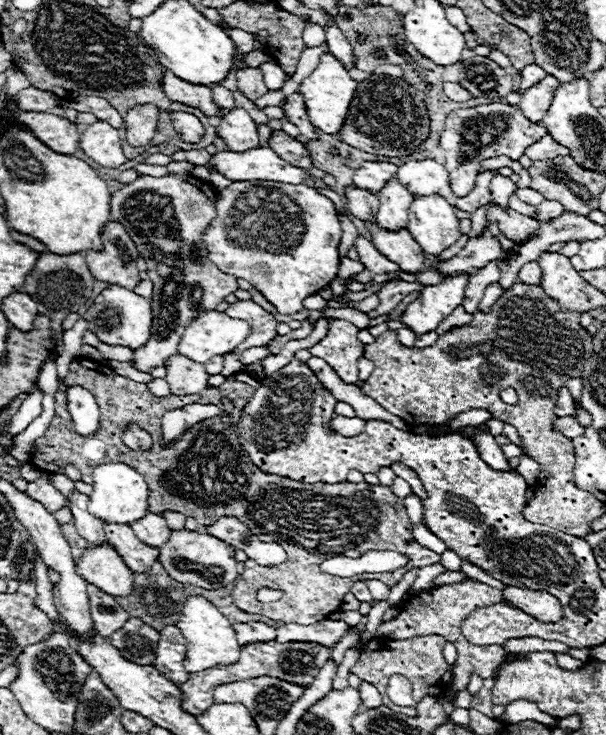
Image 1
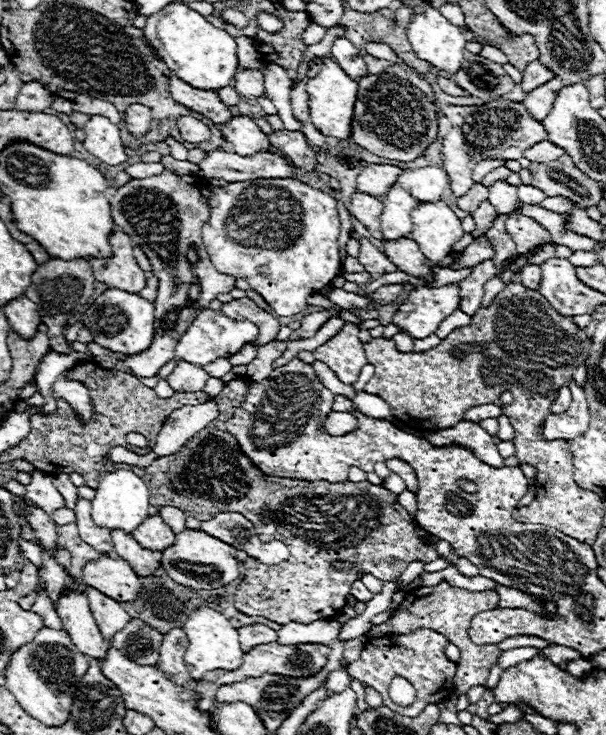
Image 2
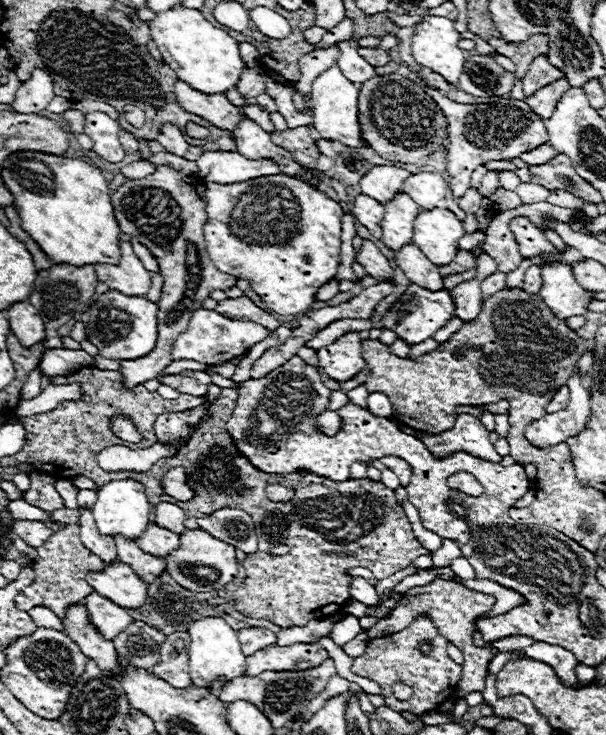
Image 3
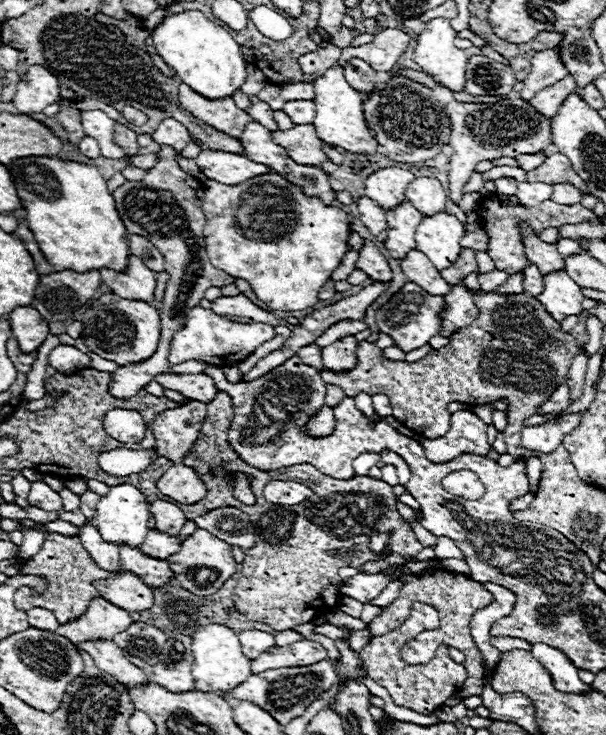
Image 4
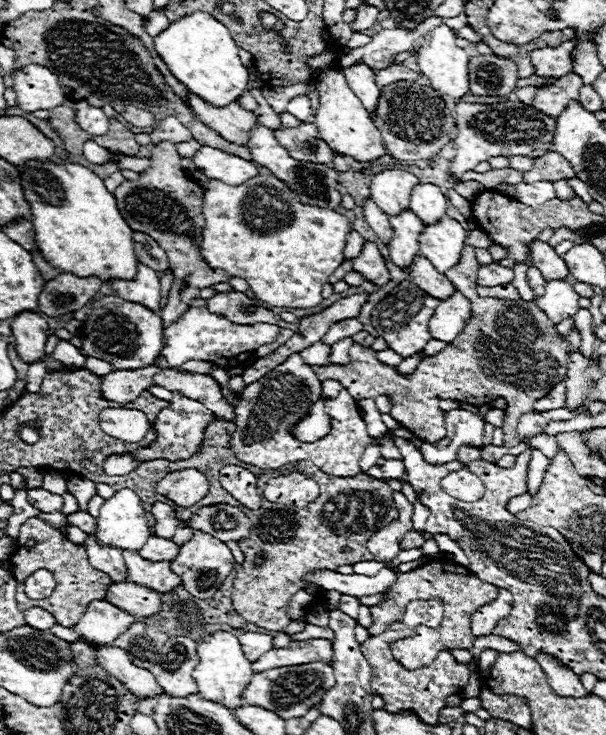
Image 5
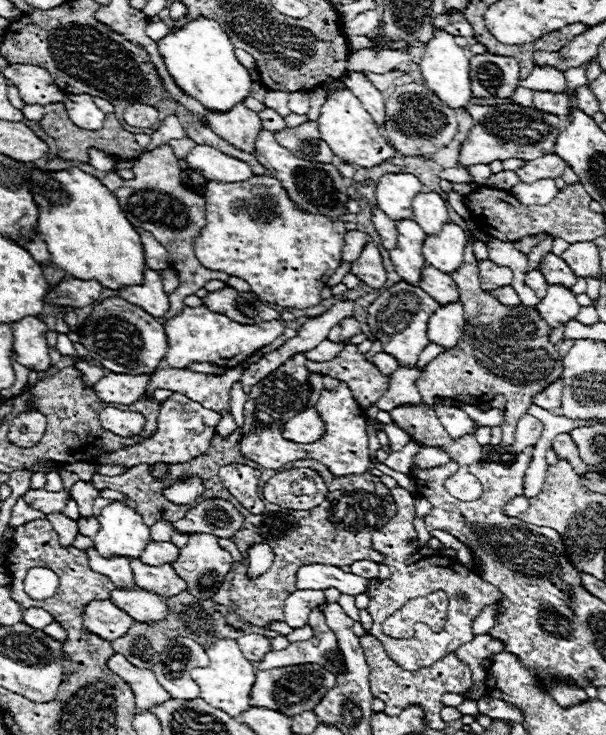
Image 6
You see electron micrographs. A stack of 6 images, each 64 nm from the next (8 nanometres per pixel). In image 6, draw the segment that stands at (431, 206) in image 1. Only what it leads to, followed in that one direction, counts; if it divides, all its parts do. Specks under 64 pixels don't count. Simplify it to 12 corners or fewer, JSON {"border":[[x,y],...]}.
{"border":[[444,224],[424,242],[424,260],[444,274],[462,266],[466,232]]}

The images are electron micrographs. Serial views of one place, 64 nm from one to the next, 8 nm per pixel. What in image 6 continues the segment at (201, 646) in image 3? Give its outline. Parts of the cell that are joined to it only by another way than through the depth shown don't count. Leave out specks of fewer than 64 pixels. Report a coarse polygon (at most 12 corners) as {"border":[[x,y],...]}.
{"border":[[236,640],[206,648],[202,698],[232,718],[252,708],[256,670]]}

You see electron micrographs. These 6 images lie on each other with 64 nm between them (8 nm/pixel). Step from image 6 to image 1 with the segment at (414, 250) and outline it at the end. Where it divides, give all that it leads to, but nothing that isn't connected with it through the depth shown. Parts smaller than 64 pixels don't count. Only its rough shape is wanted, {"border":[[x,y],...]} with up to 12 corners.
{"border":[[396,178],[376,196],[378,224],[390,232],[408,230],[414,196]]}

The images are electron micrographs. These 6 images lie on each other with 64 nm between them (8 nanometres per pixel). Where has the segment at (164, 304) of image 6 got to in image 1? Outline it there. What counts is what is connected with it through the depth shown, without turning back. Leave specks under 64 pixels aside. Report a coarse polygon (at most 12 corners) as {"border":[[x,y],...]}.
{"border":[[110,220],[104,252],[86,252],[100,282],[134,290],[140,284],[136,246]]}

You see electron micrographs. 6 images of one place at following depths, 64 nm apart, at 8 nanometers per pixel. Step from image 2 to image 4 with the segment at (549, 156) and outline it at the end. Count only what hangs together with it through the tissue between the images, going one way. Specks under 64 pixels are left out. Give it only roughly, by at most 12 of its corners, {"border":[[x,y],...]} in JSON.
{"border":[[520,154],[518,166],[526,172],[544,160],[544,154]]}

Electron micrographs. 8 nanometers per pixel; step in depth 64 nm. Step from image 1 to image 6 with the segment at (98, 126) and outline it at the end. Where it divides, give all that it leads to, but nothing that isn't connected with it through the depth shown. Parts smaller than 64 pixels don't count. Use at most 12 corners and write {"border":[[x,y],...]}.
{"border":[[66,94],[68,118],[84,130],[102,128],[104,112],[88,94]]}

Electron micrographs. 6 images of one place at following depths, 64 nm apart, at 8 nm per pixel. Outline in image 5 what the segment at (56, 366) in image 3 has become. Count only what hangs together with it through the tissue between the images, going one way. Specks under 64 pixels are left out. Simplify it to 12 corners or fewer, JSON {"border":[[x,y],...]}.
{"border":[[60,340],[54,358],[66,368],[82,368],[86,356]]}

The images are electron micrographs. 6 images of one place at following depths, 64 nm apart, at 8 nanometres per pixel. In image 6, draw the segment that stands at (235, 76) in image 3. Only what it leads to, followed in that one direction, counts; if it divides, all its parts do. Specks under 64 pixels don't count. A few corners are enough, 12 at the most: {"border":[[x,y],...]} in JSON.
{"border":[[192,20],[158,40],[176,84],[212,112],[252,78],[220,24]]}

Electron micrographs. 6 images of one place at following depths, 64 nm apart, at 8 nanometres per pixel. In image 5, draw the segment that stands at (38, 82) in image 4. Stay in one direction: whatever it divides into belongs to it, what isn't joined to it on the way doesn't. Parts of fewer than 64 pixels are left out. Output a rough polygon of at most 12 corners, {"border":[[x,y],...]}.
{"border":[[30,64],[10,76],[24,112],[66,100],[58,78]]}

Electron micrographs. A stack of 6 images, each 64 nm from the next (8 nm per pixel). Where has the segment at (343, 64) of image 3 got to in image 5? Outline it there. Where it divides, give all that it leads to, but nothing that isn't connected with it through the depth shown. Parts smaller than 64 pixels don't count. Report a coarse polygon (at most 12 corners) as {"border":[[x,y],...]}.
{"border":[[366,64],[346,68],[344,76],[360,102],[374,112],[380,88]]}

